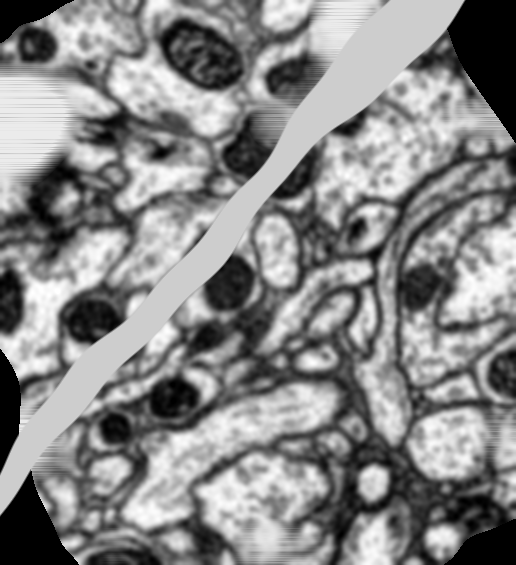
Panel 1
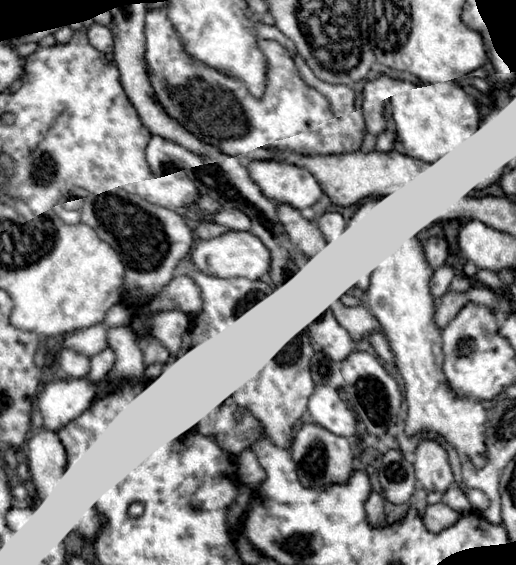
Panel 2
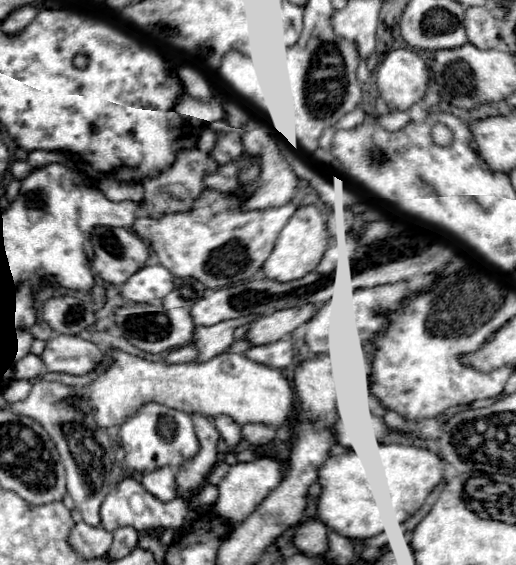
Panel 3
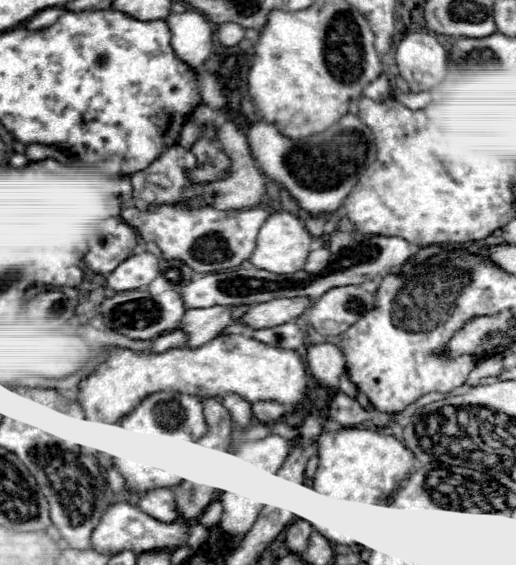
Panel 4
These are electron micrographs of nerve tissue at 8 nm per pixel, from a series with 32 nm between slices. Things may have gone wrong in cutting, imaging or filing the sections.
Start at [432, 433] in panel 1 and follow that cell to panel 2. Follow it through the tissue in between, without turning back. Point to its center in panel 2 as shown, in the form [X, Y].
[435, 118]

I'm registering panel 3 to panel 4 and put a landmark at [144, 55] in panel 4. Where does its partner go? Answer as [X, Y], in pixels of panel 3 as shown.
[129, 52]

